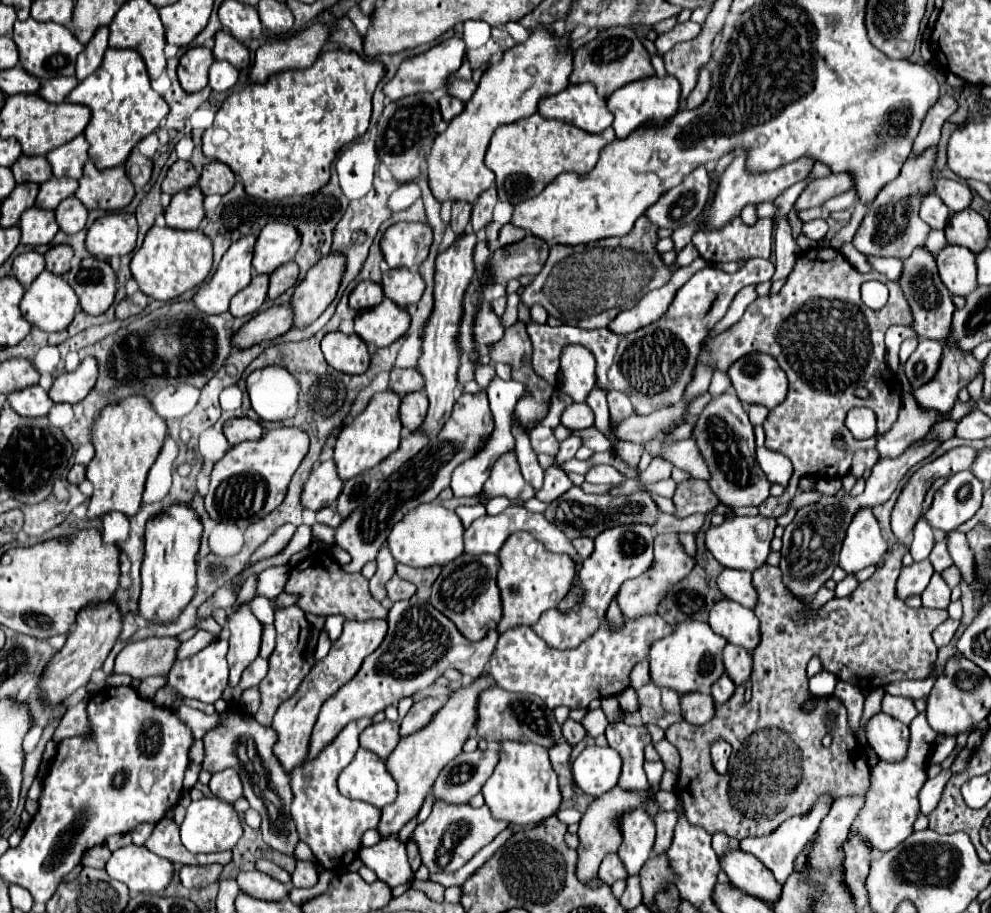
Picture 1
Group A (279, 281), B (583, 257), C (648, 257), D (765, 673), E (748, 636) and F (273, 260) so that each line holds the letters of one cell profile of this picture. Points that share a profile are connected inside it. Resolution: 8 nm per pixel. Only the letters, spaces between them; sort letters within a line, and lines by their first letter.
A
B C
D
E
F

